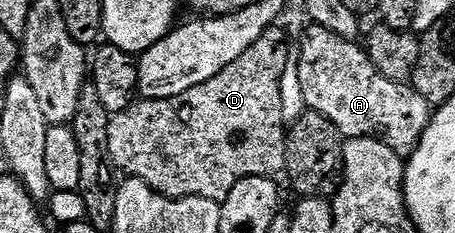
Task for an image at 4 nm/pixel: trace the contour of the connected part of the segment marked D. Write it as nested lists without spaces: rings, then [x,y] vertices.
[[[274,26],[255,42],[245,53],[239,55],[235,62],[231,62],[221,73],[216,74],[210,81],[202,85],[193,86],[186,93],[178,94],[171,98],[162,100],[138,99],[127,110],[112,113],[109,117],[109,129],[107,130],[107,142],[109,143],[109,158],[113,161],[114,169],[125,171],[126,177],[134,180],[147,182],[156,192],[169,196],[172,200],[178,200],[184,196],[198,196],[208,200],[224,202],[227,194],[231,194],[231,186],[248,176],[276,177],[276,172],[284,173],[285,166],[285,142],[287,139],[287,117],[283,110],[283,98],[281,97],[281,83],[287,66],[291,63],[291,52],[289,56],[289,36],[281,29],[281,26]]]

